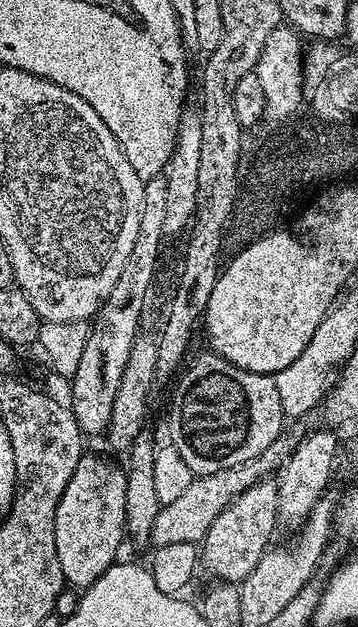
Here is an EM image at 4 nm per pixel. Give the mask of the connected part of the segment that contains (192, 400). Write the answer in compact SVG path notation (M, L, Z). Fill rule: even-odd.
M211 351L190 365L175 382L167 437L178 455L186 459L186 467L192 474L205 477L262 455L286 425L275 376L234 367Z

